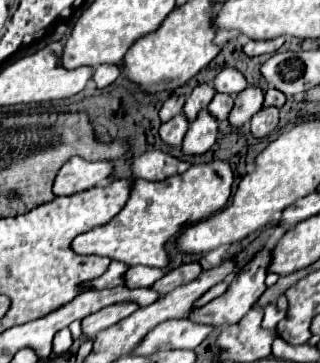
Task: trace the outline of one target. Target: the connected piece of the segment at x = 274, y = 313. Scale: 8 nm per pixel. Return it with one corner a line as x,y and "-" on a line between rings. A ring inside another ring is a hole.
269,304
267,308
265,308
265,318
263,318
263,328
267,328
267,330
275,330
275,326
279,323
281,318
284,318
286,315
286,311
280,310
275,306
275,304

